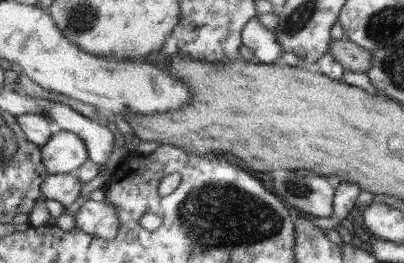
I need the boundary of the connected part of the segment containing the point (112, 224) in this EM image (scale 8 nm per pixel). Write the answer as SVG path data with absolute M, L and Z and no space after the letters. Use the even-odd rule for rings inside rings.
M88 200L78 208L76 214L77 232L87 236L114 238L120 229L120 222L114 207L106 201Z

